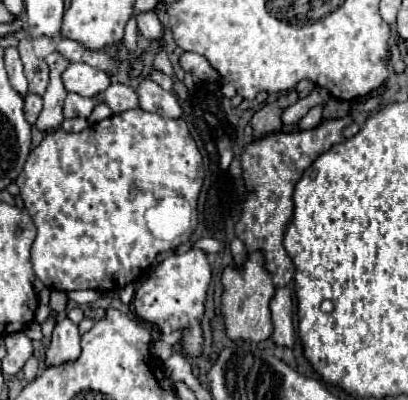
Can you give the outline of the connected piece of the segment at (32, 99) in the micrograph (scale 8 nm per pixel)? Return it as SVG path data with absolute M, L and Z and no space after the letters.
M28 94L24 100L24 112L26 112L26 120L30 124L34 124L38 120L40 110L42 110L42 98L38 94Z

